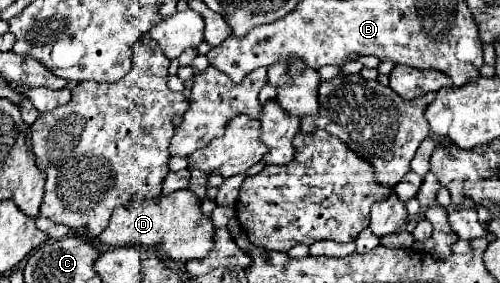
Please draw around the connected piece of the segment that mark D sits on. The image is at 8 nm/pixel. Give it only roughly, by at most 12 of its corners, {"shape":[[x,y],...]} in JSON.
{"shape":[[191,189],[117,207],[99,241],[201,261],[213,223]]}

